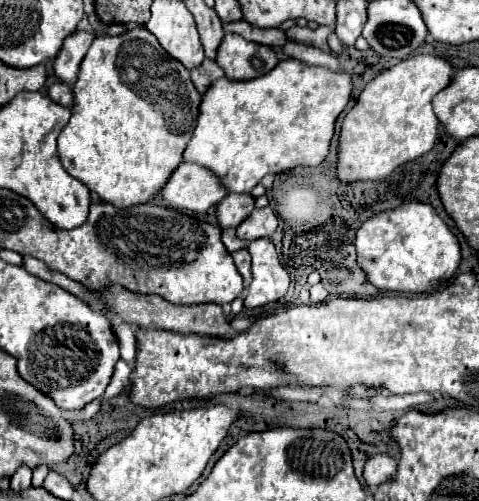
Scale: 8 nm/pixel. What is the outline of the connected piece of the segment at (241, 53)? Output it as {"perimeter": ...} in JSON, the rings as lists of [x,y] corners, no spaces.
{"perimeter":[[[226,34],[218,48],[216,62],[224,68],[226,78],[252,80],[268,74],[280,60],[270,46],[248,42],[238,34]]]}

